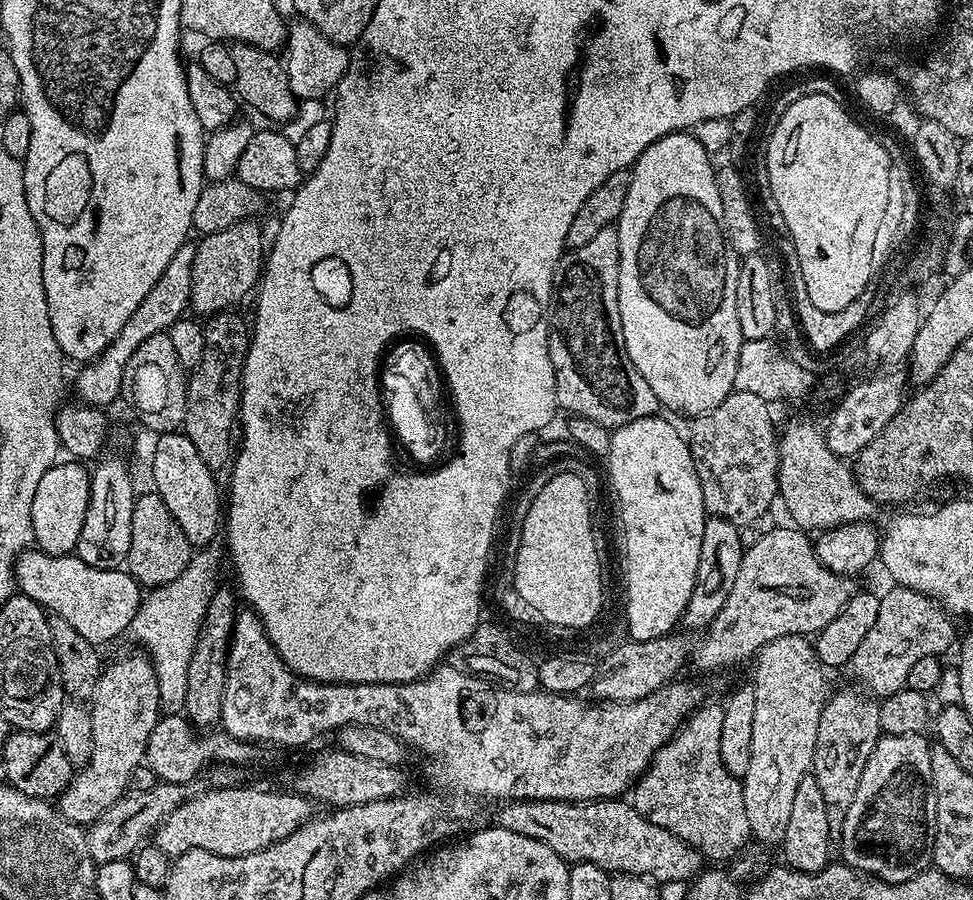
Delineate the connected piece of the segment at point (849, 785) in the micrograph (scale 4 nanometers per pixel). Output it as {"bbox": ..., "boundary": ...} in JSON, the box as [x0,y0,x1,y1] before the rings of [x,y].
{"bbox":[810,688,882,838],"boundary":[[[844,688],[834,696],[829,695],[818,722],[818,742],[810,775],[818,782],[818,786],[822,786],[822,798],[826,798],[826,818],[830,818],[830,830],[836,838],[842,834],[846,810],[850,802],[854,802],[854,794],[858,794],[862,770],[866,770],[866,762],[870,762],[870,754],[882,735],[879,703],[871,695],[860,692]]]}

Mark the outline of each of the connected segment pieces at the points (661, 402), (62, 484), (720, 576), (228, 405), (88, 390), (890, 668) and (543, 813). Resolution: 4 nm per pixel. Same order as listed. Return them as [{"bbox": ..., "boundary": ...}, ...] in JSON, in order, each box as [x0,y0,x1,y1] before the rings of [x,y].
[{"bbox":[614,131,745,418],"boundary":[[[691,131],[671,132],[669,136],[658,138],[632,165],[630,171],[630,190],[626,190],[626,206],[622,206],[620,219],[614,227],[618,234],[618,250],[620,251],[620,269],[618,270],[618,314],[622,318],[622,338],[626,346],[626,354],[630,362],[646,378],[646,386],[654,390],[656,403],[661,409],[669,408],[672,412],[681,412],[687,418],[695,418],[704,412],[714,410],[718,402],[722,402],[734,390],[734,370],[738,370],[738,354],[745,339],[742,326],[738,326],[738,270],[741,257],[728,243],[728,235],[724,232],[724,207],[722,198],[718,198],[717,169],[712,168],[713,157],[696,140]]]},{"bbox":[31,461,92,556],"boundary":[[[81,461],[54,464],[43,476],[31,503],[33,541],[37,549],[51,556],[65,556],[76,549],[92,494],[91,471]]]},{"bbox":[682,515,744,630],"boundary":[[[709,515],[705,519],[702,530],[702,554],[698,558],[698,574],[694,578],[690,602],[686,602],[686,610],[682,617],[683,627],[704,630],[714,622],[718,610],[722,610],[730,594],[730,586],[734,586],[734,578],[738,578],[738,566],[742,566],[744,549],[739,527],[716,516]]]},{"bbox":[182,310,250,470],"boundary":[[[229,310],[207,317],[204,324],[206,350],[202,350],[202,362],[198,362],[198,366],[191,369],[186,380],[188,389],[186,390],[186,414],[182,431],[190,438],[190,442],[194,442],[202,462],[206,462],[206,466],[214,470],[227,469],[234,456],[234,429],[237,427],[240,411],[240,380],[244,377],[244,363],[250,339],[249,321],[247,319],[244,321],[238,313],[239,311]]]},{"bbox":[76,242,196,410],"boundary":[[[192,242],[183,244],[178,250],[178,254],[174,254],[174,258],[170,258],[166,270],[162,270],[162,278],[158,278],[158,282],[154,282],[150,294],[146,294],[146,298],[142,298],[138,310],[134,310],[134,314],[130,314],[126,326],[122,326],[122,330],[118,330],[118,334],[112,339],[110,346],[106,346],[106,350],[101,356],[87,361],[81,367],[84,369],[76,376],[76,392],[80,395],[79,403],[104,410],[107,409],[107,404],[121,399],[122,378],[126,374],[126,362],[130,362],[134,350],[138,350],[138,346],[142,346],[142,342],[146,342],[146,338],[154,338],[154,334],[167,332],[170,326],[174,326],[176,320],[181,319],[189,311],[192,283],[194,282],[195,257],[196,244]]]},{"bbox":[850,586,957,698],"boundary":[[[892,586],[888,593],[880,596],[878,622],[874,622],[870,634],[866,634],[862,646],[858,646],[858,654],[854,654],[850,665],[853,678],[861,680],[863,687],[876,698],[899,693],[906,685],[906,674],[910,674],[914,662],[931,656],[943,657],[952,639],[954,644],[957,636],[952,620],[953,617],[930,597],[909,588]]]},{"bbox":[499,798,702,884],"boundary":[[[617,798],[614,800],[593,800],[591,802],[569,802],[566,800],[512,800],[505,803],[504,808],[500,812],[499,827],[506,830],[514,830],[514,834],[526,834],[526,838],[534,838],[538,842],[542,842],[546,846],[550,846],[550,850],[554,850],[554,854],[558,854],[563,860],[567,860],[569,865],[573,864],[593,864],[601,868],[603,872],[609,874],[623,874],[626,876],[643,876],[653,882],[664,884],[680,884],[691,881],[700,875],[702,871],[702,857],[697,848],[691,848],[686,842],[682,842],[674,834],[670,834],[670,830],[662,830],[662,826],[654,826],[654,822],[646,822],[646,818],[642,818],[642,814],[638,814],[638,810],[634,810],[631,803],[627,799]]]}]

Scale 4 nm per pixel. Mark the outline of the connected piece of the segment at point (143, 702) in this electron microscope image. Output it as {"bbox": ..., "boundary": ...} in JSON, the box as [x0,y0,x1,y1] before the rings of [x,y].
{"bbox":[58,655,162,826],"boundary":[[[147,655],[120,656],[105,667],[96,683],[96,692],[90,701],[94,722],[94,750],[88,763],[73,775],[66,790],[58,797],[60,813],[70,822],[87,826],[124,793],[129,791],[130,774],[145,763],[147,743],[151,731],[162,717],[158,678]]]}

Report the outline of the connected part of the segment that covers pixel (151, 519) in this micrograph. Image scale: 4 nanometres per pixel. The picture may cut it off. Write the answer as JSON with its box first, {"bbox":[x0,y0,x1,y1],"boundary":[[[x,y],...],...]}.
{"bbox":[126,490,194,589],"boundary":[[[148,490],[135,497],[132,501],[132,517],[130,518],[130,550],[126,561],[126,571],[129,576],[136,579],[137,584],[145,589],[161,588],[192,561],[194,545],[182,534],[182,526],[174,522],[174,514],[162,502],[162,498],[154,490]]]}

